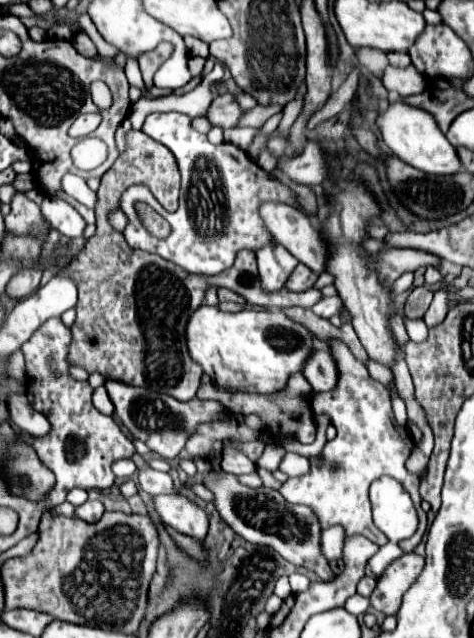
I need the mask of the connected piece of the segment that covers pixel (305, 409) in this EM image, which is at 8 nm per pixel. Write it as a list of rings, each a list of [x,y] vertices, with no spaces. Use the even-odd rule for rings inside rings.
[[[293,373],[293,377],[289,377],[289,381],[287,381],[285,389],[281,389],[281,393],[269,393],[269,395],[233,393],[233,391],[223,391],[223,389],[215,387],[213,383],[207,383],[207,385],[199,387],[197,397],[199,399],[221,401],[233,413],[241,413],[241,415],[257,413],[267,423],[269,433],[285,433],[285,435],[295,437],[301,443],[313,443],[313,439],[315,439],[315,419],[313,419],[313,413],[311,413],[311,405],[305,399],[309,393],[311,393],[311,385],[303,377],[303,373]]]

